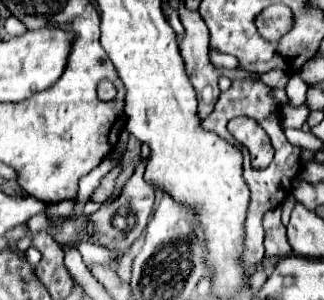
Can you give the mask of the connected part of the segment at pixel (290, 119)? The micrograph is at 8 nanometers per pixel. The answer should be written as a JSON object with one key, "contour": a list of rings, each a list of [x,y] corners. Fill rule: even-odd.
{"contour":[[[286,105],[286,107],[280,109],[280,127],[282,129],[288,129],[288,127],[298,127],[300,129],[304,125],[306,117],[308,117],[308,107],[306,105],[302,105],[298,109]]]}

